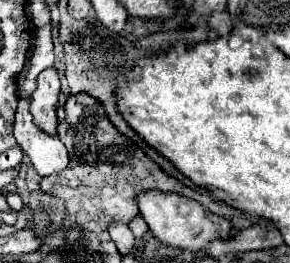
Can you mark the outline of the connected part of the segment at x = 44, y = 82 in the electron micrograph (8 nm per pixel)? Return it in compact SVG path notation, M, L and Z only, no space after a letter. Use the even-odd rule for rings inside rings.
M54 67L42 71L38 75L38 87L32 95L30 113L34 117L36 127L40 131L46 131L48 135L58 137L58 117L56 117L56 101L60 93L60 79Z

